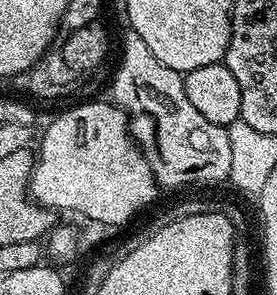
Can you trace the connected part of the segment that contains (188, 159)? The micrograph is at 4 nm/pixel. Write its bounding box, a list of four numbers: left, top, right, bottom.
[111,32,230,189]

